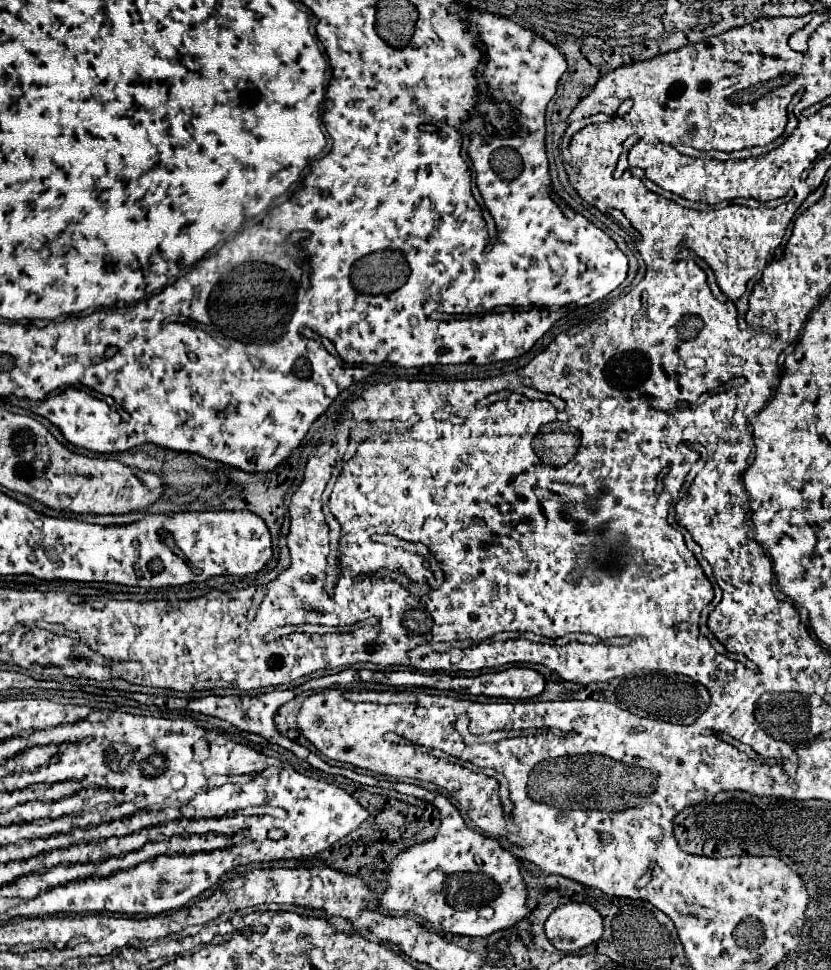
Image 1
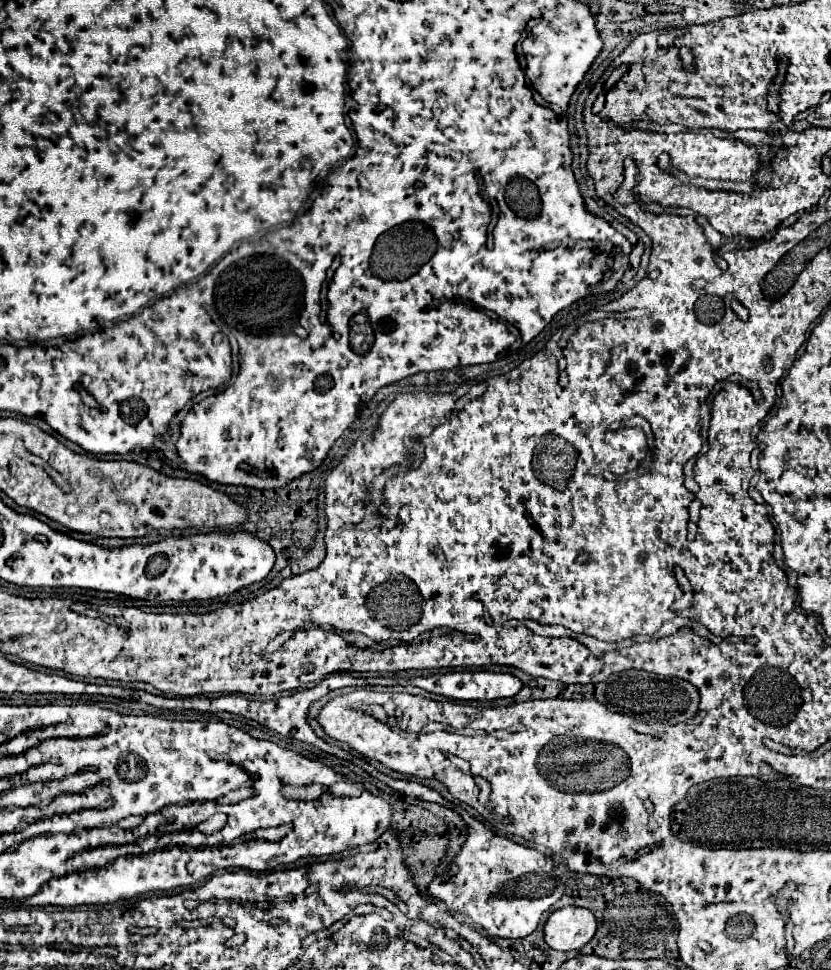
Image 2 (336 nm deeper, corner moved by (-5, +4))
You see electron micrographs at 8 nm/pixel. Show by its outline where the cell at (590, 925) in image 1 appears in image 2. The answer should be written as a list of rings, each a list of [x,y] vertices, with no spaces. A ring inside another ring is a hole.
[[[565,906],[555,910],[545,922],[545,942],[553,950],[579,950],[597,932],[597,920],[591,910],[581,906]]]

